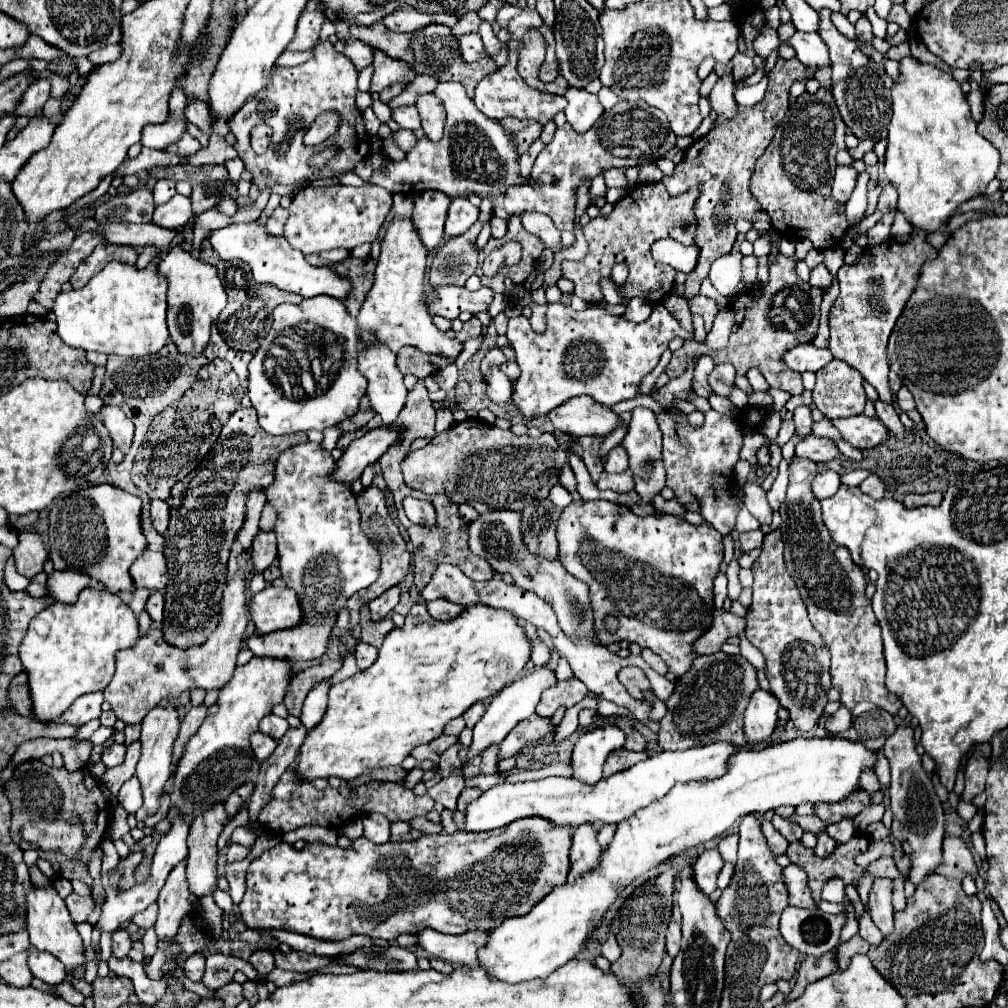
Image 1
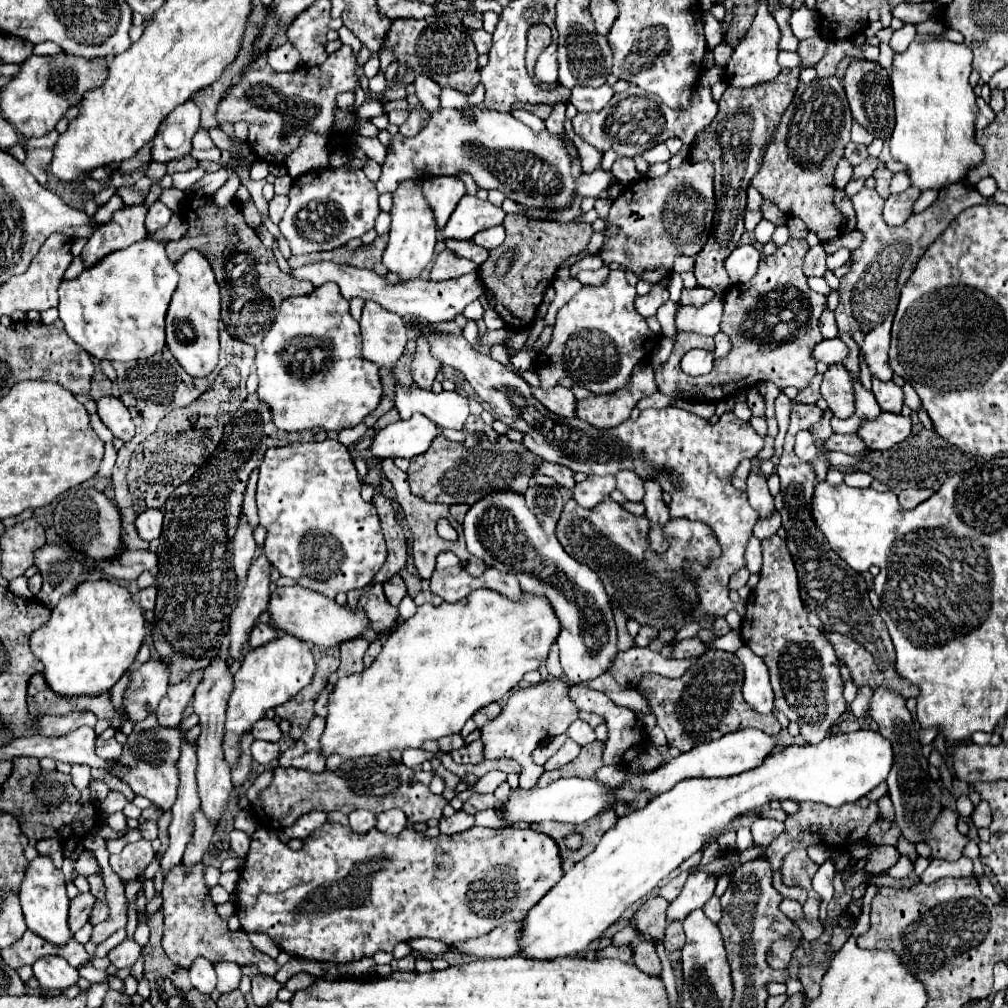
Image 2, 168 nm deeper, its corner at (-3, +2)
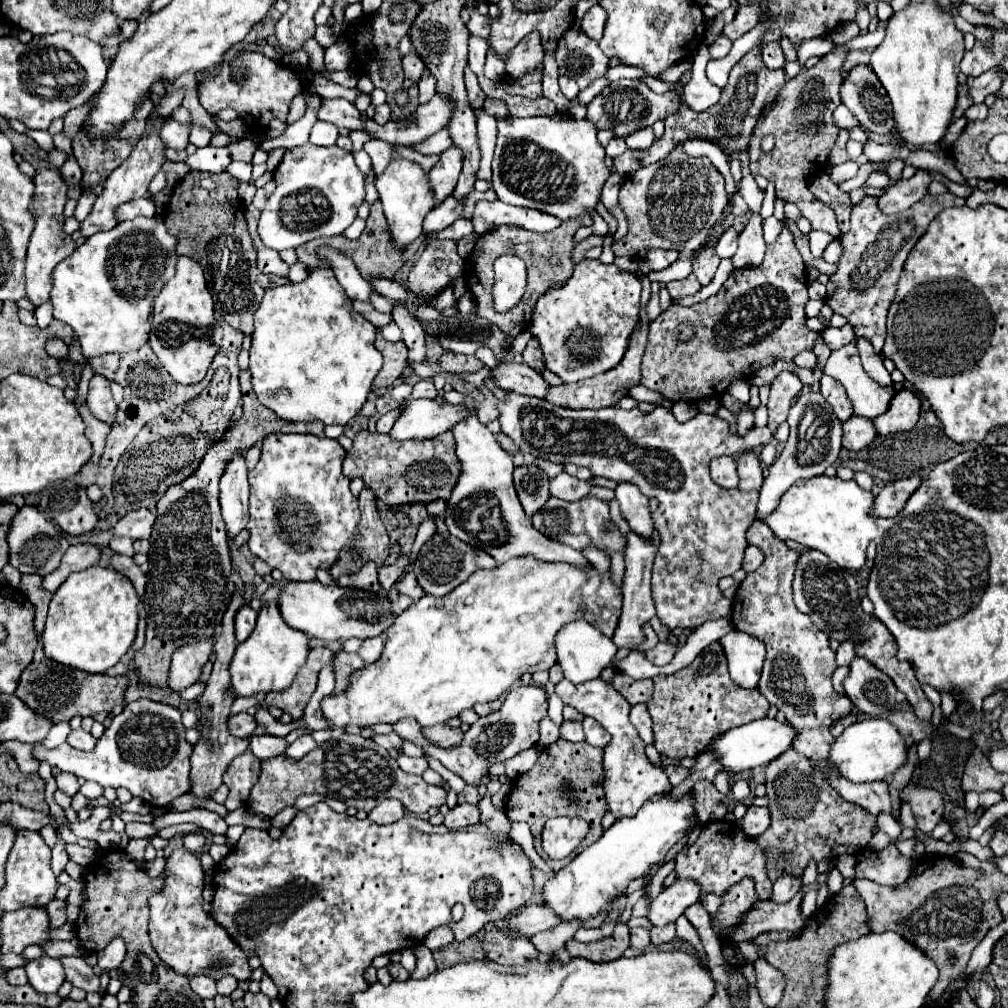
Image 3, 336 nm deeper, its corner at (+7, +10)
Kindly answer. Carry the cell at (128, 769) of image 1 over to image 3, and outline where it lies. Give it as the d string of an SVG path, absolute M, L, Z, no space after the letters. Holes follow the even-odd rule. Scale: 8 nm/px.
M57 723L57 725L51 727L51 731L49 731L49 735L45 737L43 745L49 747L49 749L53 749L53 747L65 743L67 735L69 735L69 723Z

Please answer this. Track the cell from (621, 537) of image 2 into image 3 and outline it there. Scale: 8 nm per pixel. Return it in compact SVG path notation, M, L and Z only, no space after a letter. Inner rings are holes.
M549 497L549 501L543 505L541 511L533 515L531 521L537 531L541 531L553 541L571 545L573 549L583 549L587 543L597 545L607 555L611 555L613 551L625 549L625 539L621 537L619 529L615 529L609 519L609 505L597 497L583 497L575 503L565 503L557 497Z

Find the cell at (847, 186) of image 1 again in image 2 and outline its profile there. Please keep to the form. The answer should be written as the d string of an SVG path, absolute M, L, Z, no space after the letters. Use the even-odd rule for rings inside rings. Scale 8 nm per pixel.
M953 185L947 193L939 193L937 201L919 215L911 215L903 225L889 227L883 223L883 199L875 189L863 187L857 195L849 197L857 213L857 229L863 233L863 245L853 251L853 265L847 275L841 277L839 293L841 301L835 309L837 327L843 333L849 333L859 345L865 363L873 377L879 381L891 381L893 369L889 367L889 339L891 323L899 305L899 295L907 279L911 277L917 261L923 257L927 247L947 229L947 225L965 209L975 205L995 203L993 197L983 197L975 187Z

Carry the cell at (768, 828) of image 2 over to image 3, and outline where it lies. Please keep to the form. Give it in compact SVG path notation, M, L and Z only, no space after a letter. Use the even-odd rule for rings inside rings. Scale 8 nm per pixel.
M751 805L741 819L739 827L749 835L749 837L759 837L767 827L769 827L769 809L767 807L755 807Z

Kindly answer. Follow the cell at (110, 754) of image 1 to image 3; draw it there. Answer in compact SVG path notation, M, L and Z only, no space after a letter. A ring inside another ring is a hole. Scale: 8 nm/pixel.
M75 729L75 731L69 733L67 743L69 743L71 747L75 747L75 749L89 751L89 749L93 749L93 745L95 745L97 741L95 741L95 737L93 737L91 733L87 733L87 731L83 731L83 729Z

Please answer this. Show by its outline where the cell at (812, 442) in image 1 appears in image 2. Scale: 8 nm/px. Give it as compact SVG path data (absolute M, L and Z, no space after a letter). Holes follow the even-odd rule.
M853 433L853 435L833 435L825 441L825 447L829 451L843 451L847 455L859 455L861 451L867 449L857 433Z

